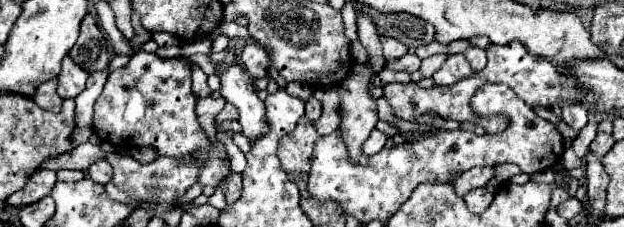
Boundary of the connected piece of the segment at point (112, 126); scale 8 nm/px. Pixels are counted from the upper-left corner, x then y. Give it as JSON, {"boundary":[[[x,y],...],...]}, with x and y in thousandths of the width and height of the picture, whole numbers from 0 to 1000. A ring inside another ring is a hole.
{"boundary":[[[218,229],[199,300],[183,308],[160,432],[151,458],[147,564],[160,617],[183,643],[212,626],[218,643],[240,643],[256,687],[304,705],[314,670],[330,678],[317,811],[349,819],[369,767],[369,714],[356,626],[340,634],[314,520],[314,414],[308,405],[308,308],[298,273],[276,256],[260,264],[240,229]]]}

